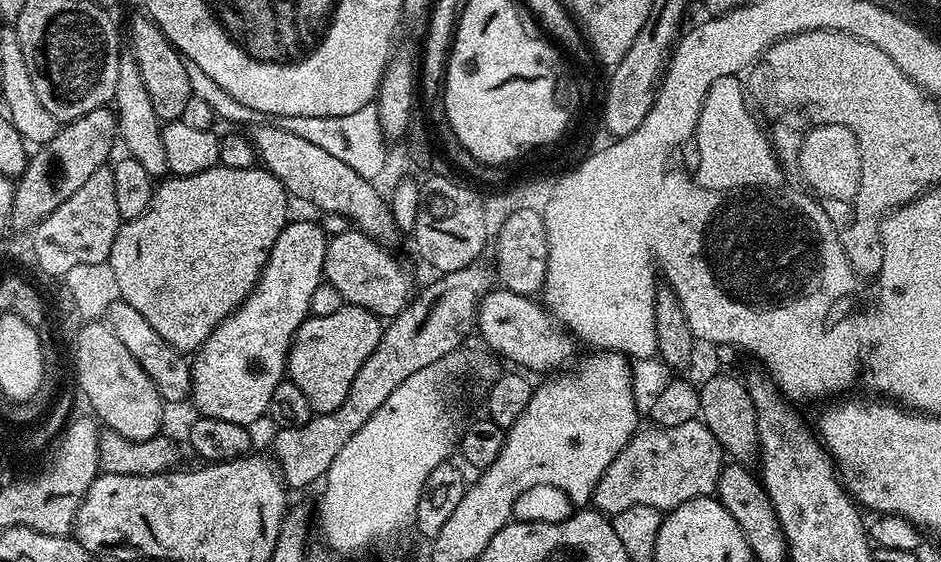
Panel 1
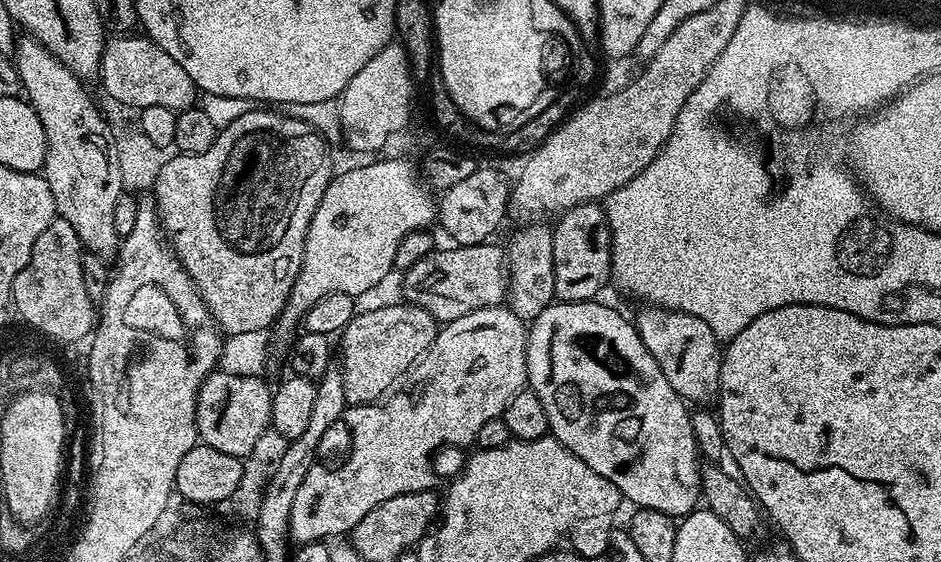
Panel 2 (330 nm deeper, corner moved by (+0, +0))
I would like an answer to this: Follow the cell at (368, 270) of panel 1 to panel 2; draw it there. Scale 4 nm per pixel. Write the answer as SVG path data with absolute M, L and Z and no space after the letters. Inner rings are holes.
M496 242L447 247L434 250L406 269L403 299L426 310L438 322L466 318L474 310L503 305L508 290L505 249Z

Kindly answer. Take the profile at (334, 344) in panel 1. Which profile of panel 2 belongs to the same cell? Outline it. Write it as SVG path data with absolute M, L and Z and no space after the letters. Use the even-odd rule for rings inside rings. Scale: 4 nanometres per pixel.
M399 303L372 308L369 312L357 311L339 337L339 351L340 348L344 351L342 371L349 405L377 403L389 391L387 388L391 384L398 383L407 372L409 375L415 369L434 342L438 321L416 304Z

